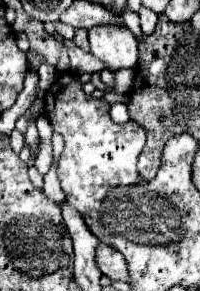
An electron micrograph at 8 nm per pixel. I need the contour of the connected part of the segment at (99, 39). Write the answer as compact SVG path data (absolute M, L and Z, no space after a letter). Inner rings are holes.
M94 26L88 32L90 40L90 52L100 58L112 72L118 68L134 68L138 62L138 44L134 40L134 34L126 26Z

